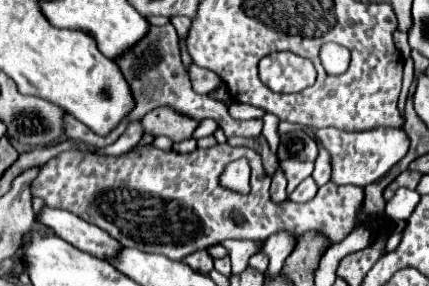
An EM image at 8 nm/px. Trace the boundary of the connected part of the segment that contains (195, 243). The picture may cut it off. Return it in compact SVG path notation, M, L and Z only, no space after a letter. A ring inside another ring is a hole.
M220 143L210 149L196 149L192 153L174 153L174 151L160 151L148 145L138 145L134 151L124 153L120 157L98 157L94 153L84 151L64 151L44 163L36 181L32 183L32 195L40 197L44 205L66 209L84 221L98 225L100 229L108 231L114 239L118 239L124 247L134 247L144 253L158 253L166 255L168 259L180 261L186 255L206 249L214 243L224 239L266 239L266 233L288 231L298 241L306 231L322 233L330 245L340 243L346 239L358 225L360 225L360 209L364 207L364 189L354 185L336 185L328 181L322 185L312 201L294 203L290 199L282 203L274 203L270 197L270 177L264 173L262 159L254 149L248 147L232 147L228 143ZM236 159L248 159L252 175L250 175L250 193L242 195L238 191L226 189L220 185L220 175L224 173L226 165Z

